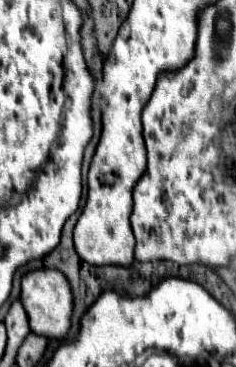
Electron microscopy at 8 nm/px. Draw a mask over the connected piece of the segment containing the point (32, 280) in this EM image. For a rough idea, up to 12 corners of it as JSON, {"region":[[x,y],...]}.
{"region":[[58,269],[22,277],[30,329],[64,339],[74,293]]}

